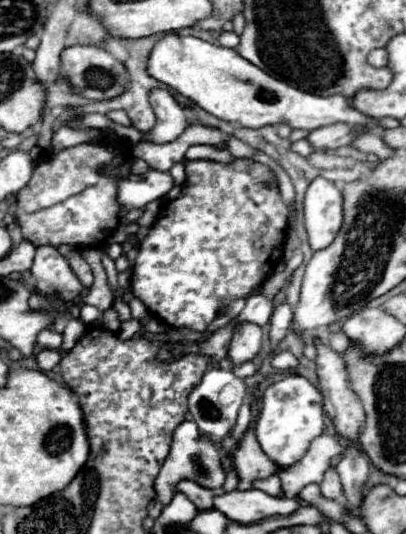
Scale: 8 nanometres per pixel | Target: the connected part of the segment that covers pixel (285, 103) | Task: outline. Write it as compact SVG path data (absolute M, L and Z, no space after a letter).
M166 34L152 50L150 58L148 58L148 74L158 78L162 84L166 84L168 88L174 88L176 92L180 92L182 96L190 98L194 104L198 104L202 110L228 120L228 122L238 122L240 126L246 128L262 128L268 124L288 124L290 128L302 128L302 130L316 130L322 126L330 126L330 124L338 124L344 122L352 128L354 138L364 136L366 132L384 132L384 128L380 126L380 122L364 112L360 112L358 108L354 108L354 98L348 96L318 96L318 94L310 94L304 90L298 90L278 78L272 78L270 74L262 72L260 68L256 68L254 64L246 62L236 50L232 48L222 48L210 42L204 42L200 38L194 36L178 36L178 34Z

